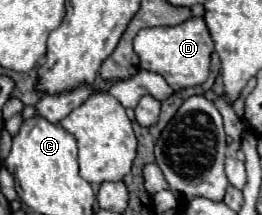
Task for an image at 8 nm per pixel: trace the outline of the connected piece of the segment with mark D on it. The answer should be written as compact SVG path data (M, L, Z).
M190 17L180 27L152 27L140 31L134 39L134 51L140 55L142 69L162 75L170 87L178 89L178 87L194 87L208 79L214 43L204 25L204 19Z

